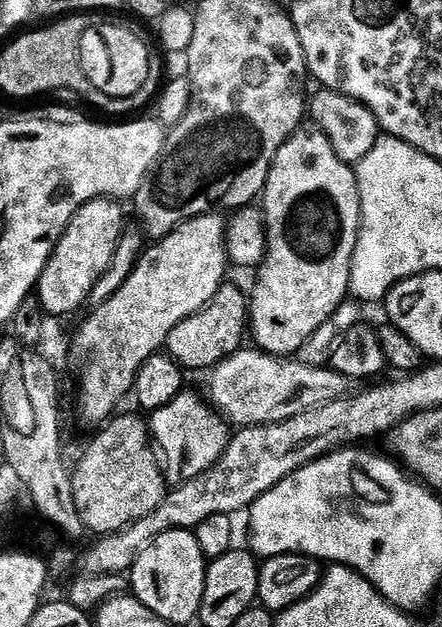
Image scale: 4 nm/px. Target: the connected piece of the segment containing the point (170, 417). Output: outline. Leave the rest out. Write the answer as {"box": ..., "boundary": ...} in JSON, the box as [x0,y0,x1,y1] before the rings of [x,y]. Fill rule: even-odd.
{"box":[148,390,232,486],"boundary":[[[184,390],[168,406],[149,413],[148,431],[164,461],[167,485],[177,486],[204,474],[222,457],[232,435],[231,425],[213,404]]]}

